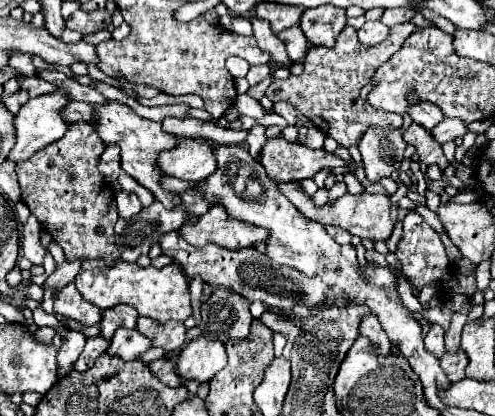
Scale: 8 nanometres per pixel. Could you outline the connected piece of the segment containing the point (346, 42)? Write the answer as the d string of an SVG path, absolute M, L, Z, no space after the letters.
M406 22L390 30L390 36L372 48L366 48L358 42L356 30L352 26L346 26L340 36L336 38L336 44L332 48L326 46L314 46L308 50L304 58L304 72L302 76L290 74L286 80L276 80L268 86L266 96L272 102L290 102L294 108L298 108L310 122L320 128L324 134L332 136L340 146L350 148L360 142L362 134L370 126L380 128L400 128L402 116L390 114L386 110L378 110L362 100L360 90L370 82L374 70L382 66L390 56L404 44L404 40L414 32L414 24Z

